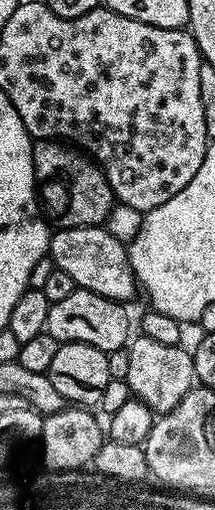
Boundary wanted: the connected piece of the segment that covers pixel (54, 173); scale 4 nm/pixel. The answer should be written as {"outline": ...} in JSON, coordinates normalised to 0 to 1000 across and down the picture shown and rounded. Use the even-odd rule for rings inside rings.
{"outline":[[[167,275],[149,288],[172,375],[233,439],[260,447],[474,443],[535,400],[474,329],[363,290],[270,275]]]}

